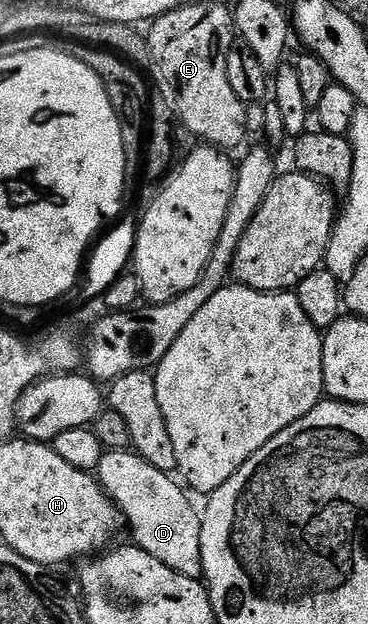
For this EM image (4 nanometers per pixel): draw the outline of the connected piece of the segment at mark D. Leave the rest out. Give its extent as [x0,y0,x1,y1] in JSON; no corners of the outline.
[95,450,203,580]

